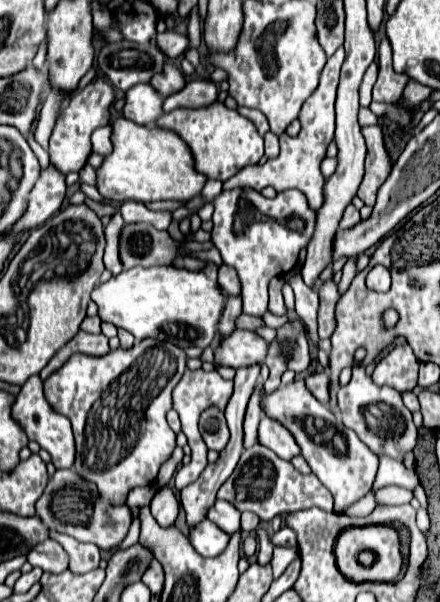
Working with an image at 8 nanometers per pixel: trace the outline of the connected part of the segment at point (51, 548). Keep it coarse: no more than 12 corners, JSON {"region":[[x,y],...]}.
{"region":[[54,539],[36,545],[26,557],[50,573],[68,569],[68,555]]}

